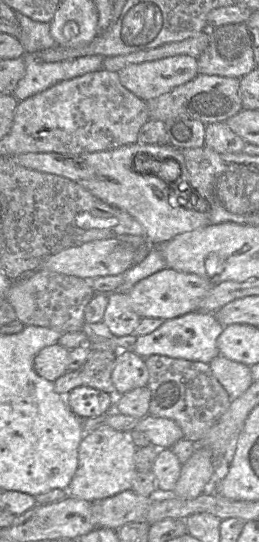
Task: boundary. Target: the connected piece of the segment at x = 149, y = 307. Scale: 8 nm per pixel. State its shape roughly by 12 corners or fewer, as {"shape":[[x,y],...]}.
{"shape":[[164,268],[128,294],[141,318],[198,311],[213,283]]}

